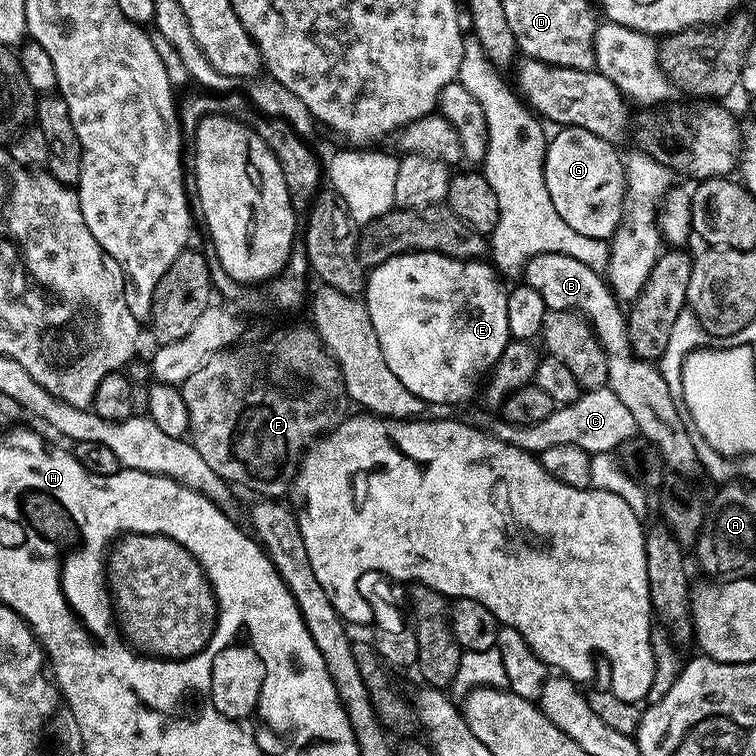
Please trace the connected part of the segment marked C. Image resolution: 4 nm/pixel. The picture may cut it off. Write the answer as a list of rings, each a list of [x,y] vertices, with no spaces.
[[[607,386],[585,391],[572,404],[559,405],[548,418],[542,418],[542,422],[534,422],[534,426],[518,426],[493,418],[486,424],[486,428],[491,435],[500,439],[501,444],[513,444],[522,451],[533,454],[546,450],[546,446],[563,444],[573,444],[589,454],[615,453],[622,442],[637,435],[634,414],[626,410],[626,406],[618,399],[618,394],[614,394]]]

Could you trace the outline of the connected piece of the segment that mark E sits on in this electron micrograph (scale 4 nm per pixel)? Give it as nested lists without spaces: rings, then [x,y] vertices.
[[[407,252],[371,269],[366,280],[366,305],[370,322],[374,322],[374,334],[380,339],[382,358],[398,374],[398,382],[410,394],[422,398],[425,405],[460,404],[470,399],[496,367],[502,350],[510,342],[506,322],[508,292],[499,279],[491,263],[459,260],[440,252]]]

